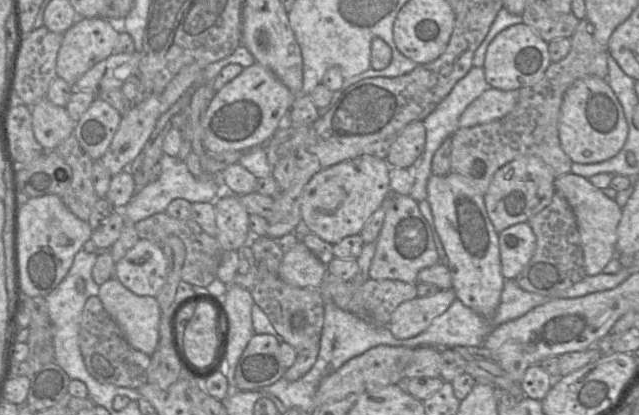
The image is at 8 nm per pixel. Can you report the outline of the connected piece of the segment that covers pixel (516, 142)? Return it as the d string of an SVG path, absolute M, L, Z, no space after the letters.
M587 19L579 21L570 40L571 49L565 58L551 63L539 81L518 90L518 100L510 113L489 123L459 128L451 136L450 172L463 176L478 194L486 194L499 168L522 156L541 158L556 177L571 173L573 161L561 148L558 131L563 96L578 79L596 76L607 80L608 51L594 41L593 27Z

